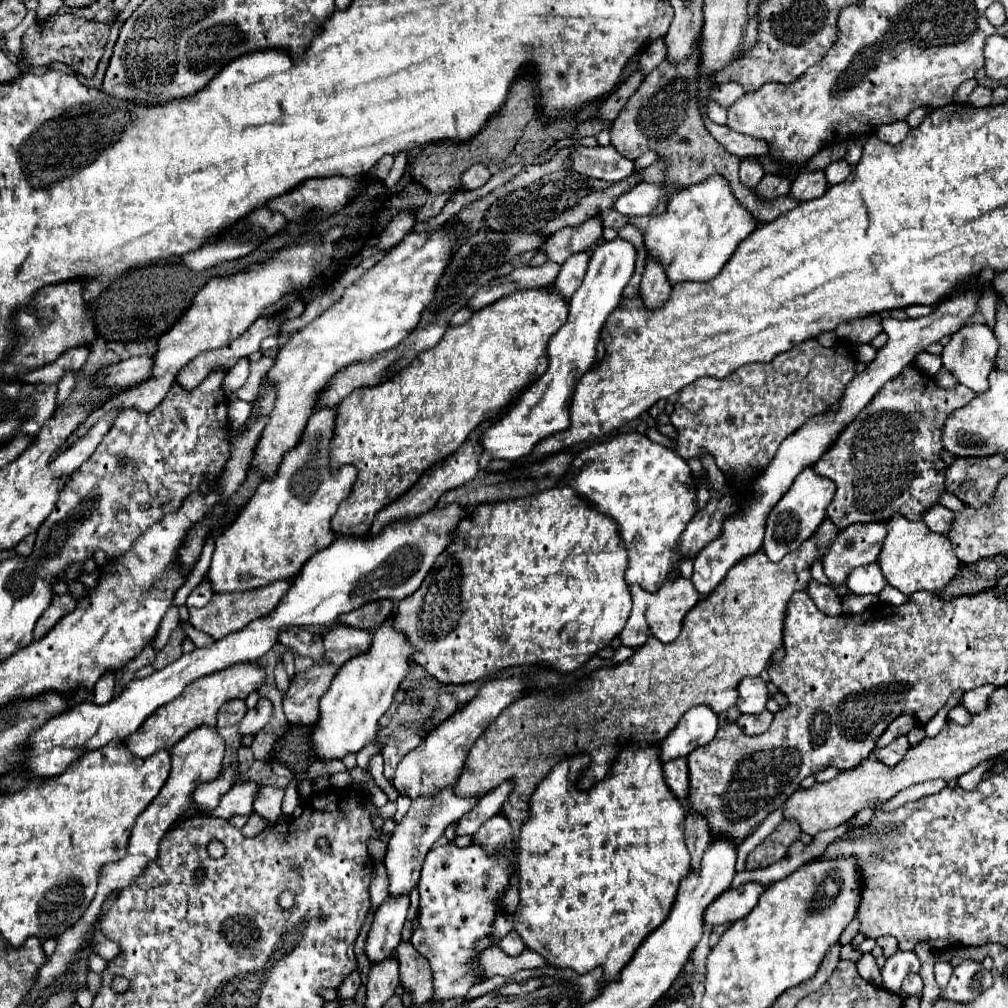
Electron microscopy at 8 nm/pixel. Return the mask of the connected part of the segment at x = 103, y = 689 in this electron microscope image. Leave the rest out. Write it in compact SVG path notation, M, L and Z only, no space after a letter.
M106 672L94 686L94 700L110 700L114 692L114 674Z

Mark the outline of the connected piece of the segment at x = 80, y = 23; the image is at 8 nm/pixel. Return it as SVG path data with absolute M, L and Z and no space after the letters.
M56 14L50 20L36 22L30 26L22 38L22 58L24 66L36 68L36 66L48 66L50 62L66 62L68 66L76 68L74 72L92 78L98 66L98 60L102 58L104 44L110 34L110 24L92 22L74 14Z

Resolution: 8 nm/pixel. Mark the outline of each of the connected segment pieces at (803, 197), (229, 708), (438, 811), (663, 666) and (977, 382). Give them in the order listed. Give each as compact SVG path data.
M804 172L794 178L788 196L798 202L806 202L822 196L826 190L828 190L828 184L824 178L824 172Z
M230 700L222 706L222 710L218 712L218 722L216 722L216 728L226 728L226 726L234 726L238 724L244 714L246 714L246 704L244 700Z
M440 788L436 794L426 796L426 798L416 798L408 810L408 814L402 818L402 822L396 826L392 840L388 844L388 852L384 858L388 876L390 876L390 896L398 896L398 894L408 894L418 878L420 878L420 868L422 862L426 858L426 854L430 852L430 848L434 846L434 842L444 834L444 830L452 824L458 822L466 812L470 812L474 806L478 804L478 796L470 796L470 798L460 798L454 788Z
M826 518L818 530L802 542L802 546L790 554L786 554L778 564L772 564L762 550L756 554L750 554L742 558L726 578L720 582L720 586L708 594L704 600L700 600L688 616L684 616L680 636L674 642L660 642L656 636L648 638L646 644L634 650L634 654L616 666L594 670L588 678L578 680L566 694L556 694L554 690L528 694L514 704L510 704L502 714L488 726L486 734L478 738L474 750L470 750L470 758L466 760L466 766L458 778L456 790L458 794L486 794L492 788L500 786L502 780L514 778L516 788L502 806L502 814L510 818L510 824L514 832L518 832L520 822L528 816L528 800L534 792L534 788L546 778L546 774L558 764L562 758L568 758L572 754L588 752L592 762L586 774L580 778L578 786L588 788L596 780L602 780L608 772L616 748L620 742L636 742L642 746L648 746L650 742L658 744L662 738L666 738L682 714L698 704L708 704L716 714L728 710L736 704L738 698L738 682L746 676L760 676L764 668L768 668L770 658L776 650L782 648L782 632L784 632L784 620L786 620L786 608L796 592L808 590L808 584L812 580L810 568L814 560L820 560L834 538L838 538L840 528Z
M966 324L958 330L958 334L952 336L952 340L942 350L942 362L946 368L950 368L952 374L956 374L958 382L972 388L974 392L982 392L988 386L988 374L994 368L994 358L998 352L998 342L992 334L992 330L986 324Z

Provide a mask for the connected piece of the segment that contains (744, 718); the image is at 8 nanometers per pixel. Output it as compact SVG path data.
M762 710L760 714L740 714L736 726L746 734L762 734L768 730L772 718L774 716L768 710Z

